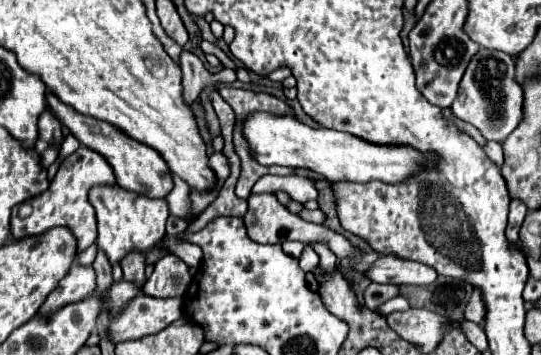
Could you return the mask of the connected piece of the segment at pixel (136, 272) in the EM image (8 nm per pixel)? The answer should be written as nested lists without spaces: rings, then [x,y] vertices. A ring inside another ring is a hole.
[[[131,253],[131,257],[125,257],[121,261],[123,267],[123,277],[129,283],[135,283],[139,287],[145,285],[145,255],[143,253]]]

